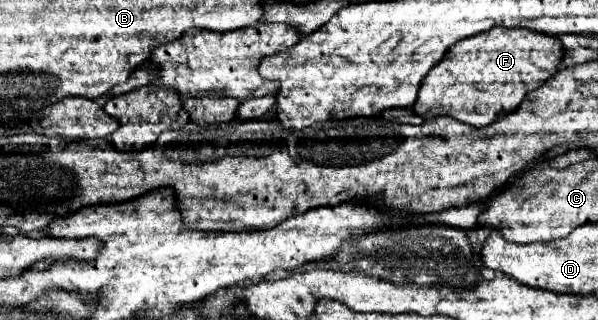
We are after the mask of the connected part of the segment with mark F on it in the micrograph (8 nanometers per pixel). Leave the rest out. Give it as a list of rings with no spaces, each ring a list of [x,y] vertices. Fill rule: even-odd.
[[[491,29],[479,33],[479,37],[467,37],[467,41],[457,41],[447,57],[431,69],[421,83],[413,112],[425,121],[435,117],[451,117],[471,127],[487,127],[493,121],[509,115],[523,101],[527,91],[543,85],[559,67],[561,61],[561,43],[557,37],[547,37],[543,33],[527,33],[527,29]]]

